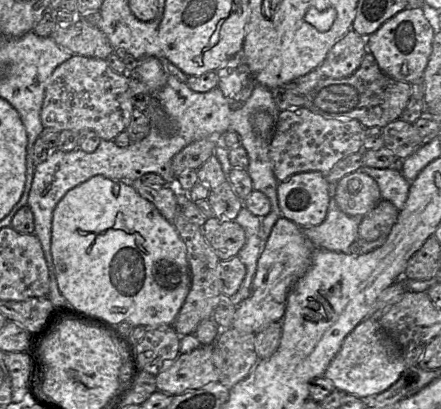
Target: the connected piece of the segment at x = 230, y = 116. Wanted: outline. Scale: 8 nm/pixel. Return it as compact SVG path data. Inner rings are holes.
M168 74L166 85L155 92L156 97L169 115L169 129L150 128L149 134L139 142L134 142L127 147L119 147L113 140L101 139L97 149L92 153L86 153L77 148L70 152L54 150L42 163L35 166L33 180L27 200L27 206L31 209L34 219L34 234L38 237L45 255L49 271L48 299L53 305L70 304L61 294L55 275L55 267L51 254L51 226L53 211L58 202L70 189L80 185L93 176L102 175L110 179L121 181L134 181L147 173L160 175L169 186L176 185L171 164L173 157L188 144L206 138L213 133L223 134L226 131L235 131L240 138L240 144L248 153L247 172L252 181L254 190L261 191L270 200L278 201L276 179L272 161L270 159L271 140L259 137L252 128L252 115L257 111L269 113L275 123L280 110L278 109L271 90L256 83L251 96L238 110L229 107L228 98L224 96L219 87L208 92L196 92L189 88L186 82L180 81L174 75Z

